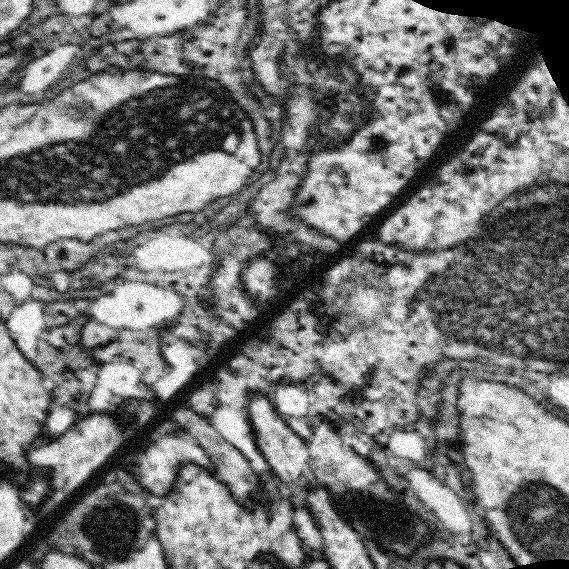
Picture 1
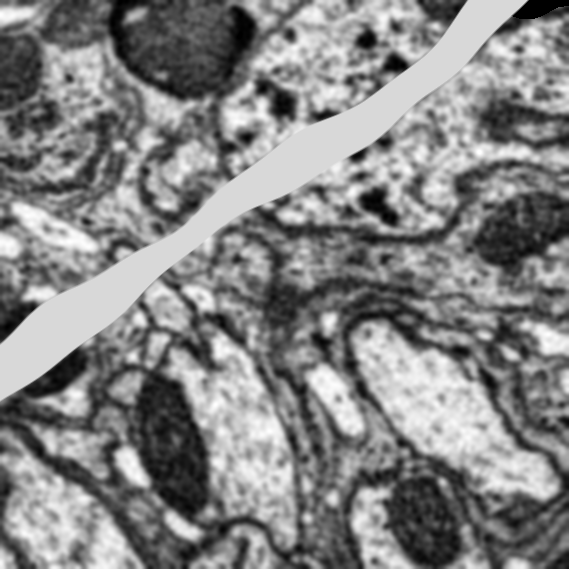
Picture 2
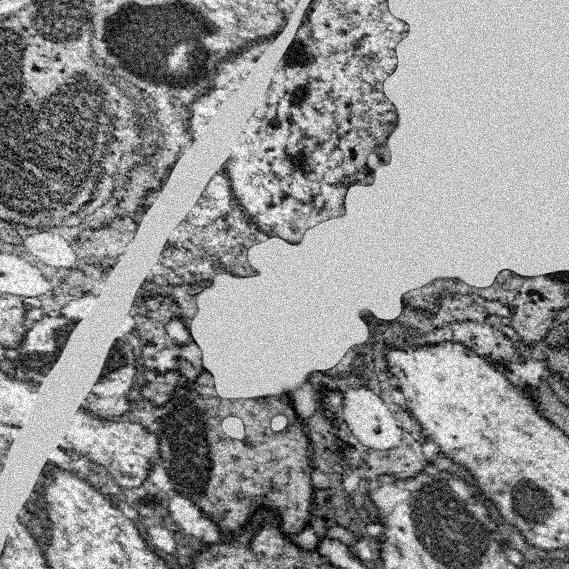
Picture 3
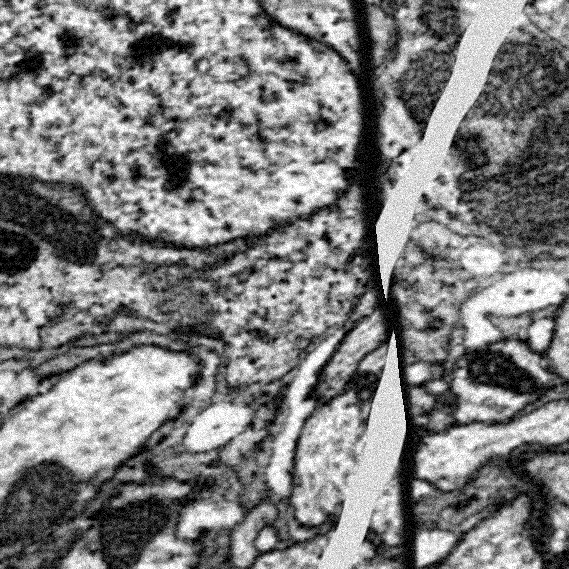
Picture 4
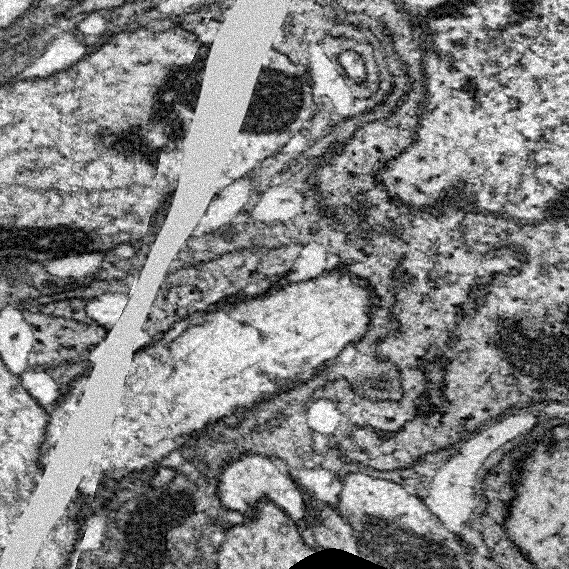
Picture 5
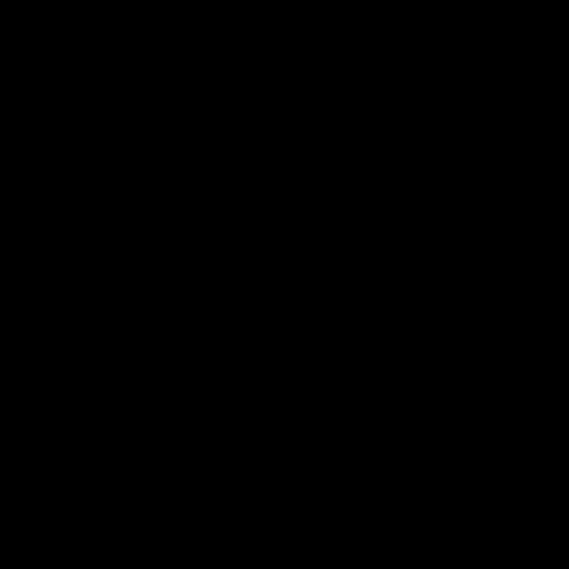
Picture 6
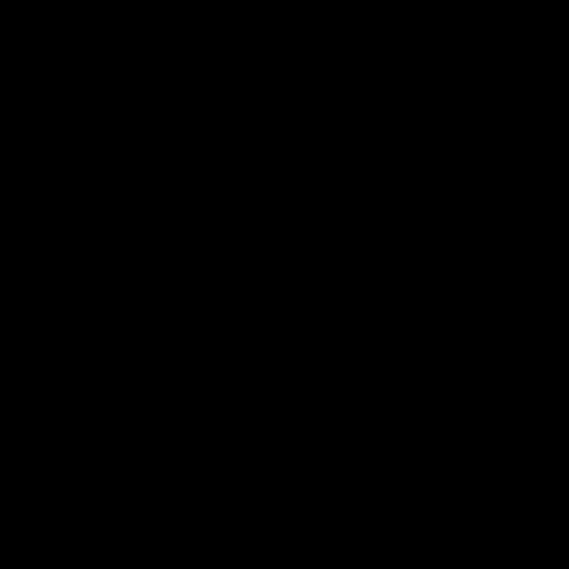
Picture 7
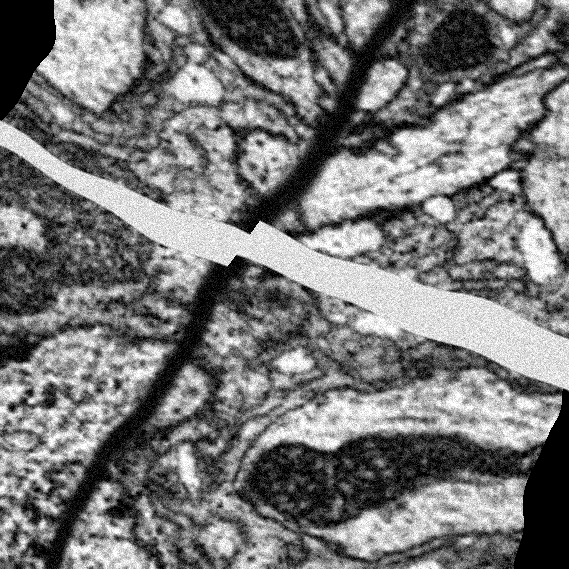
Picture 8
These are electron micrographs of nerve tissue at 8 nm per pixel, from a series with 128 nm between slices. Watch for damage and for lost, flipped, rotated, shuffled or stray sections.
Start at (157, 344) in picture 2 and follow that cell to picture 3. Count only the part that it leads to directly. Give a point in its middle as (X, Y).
(193, 356)

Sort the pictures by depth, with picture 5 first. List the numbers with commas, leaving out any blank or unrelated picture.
5, 8, 1, 4, 3, 2

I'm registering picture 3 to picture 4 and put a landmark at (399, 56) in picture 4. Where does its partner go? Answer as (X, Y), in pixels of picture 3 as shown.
(110, 50)

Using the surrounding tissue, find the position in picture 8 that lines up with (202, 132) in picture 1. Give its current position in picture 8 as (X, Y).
(318, 472)

